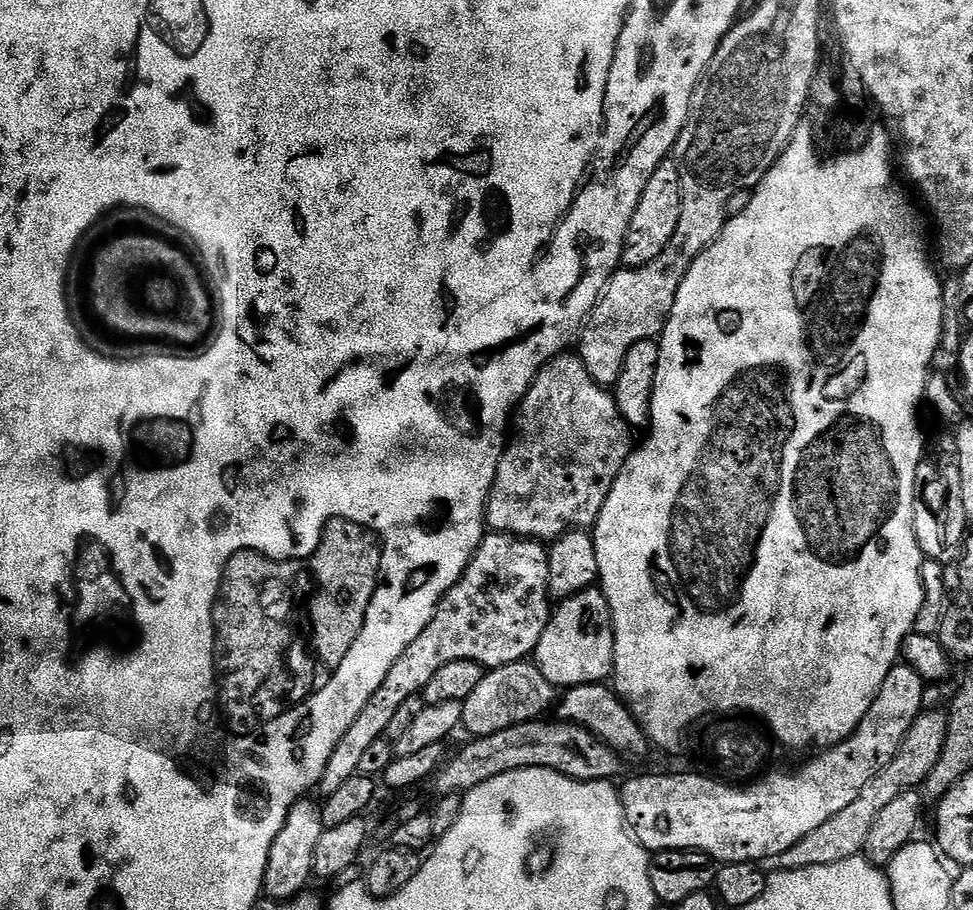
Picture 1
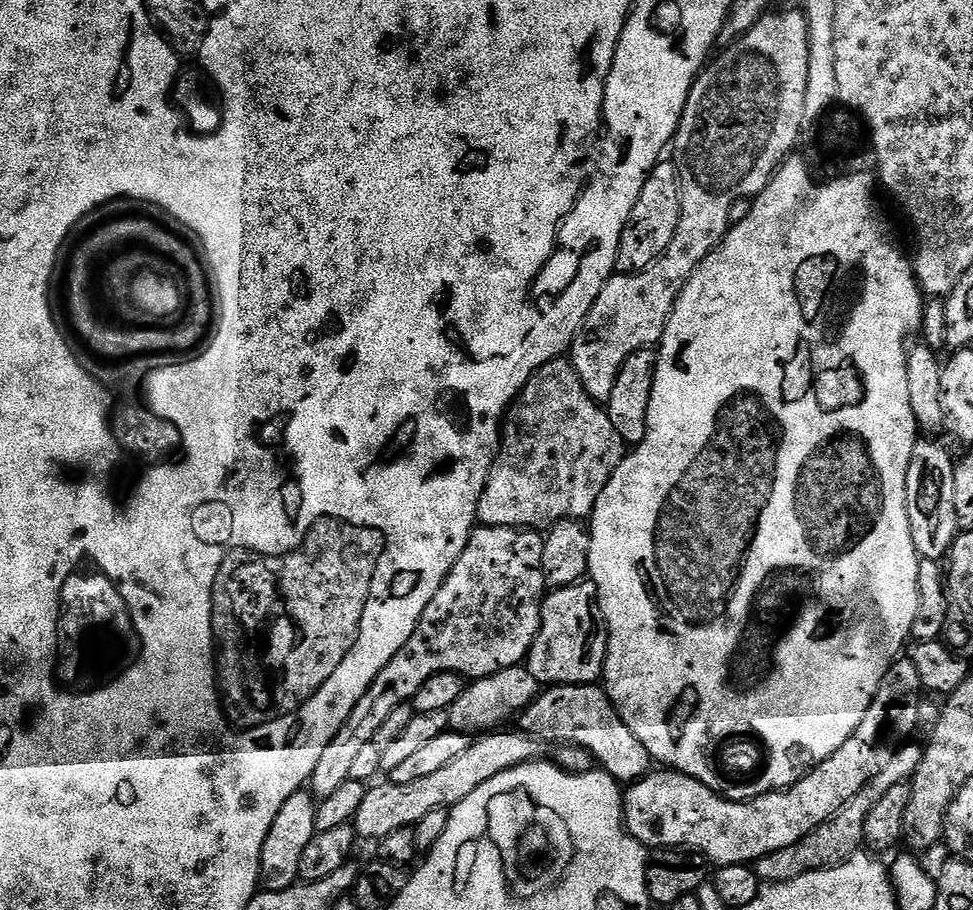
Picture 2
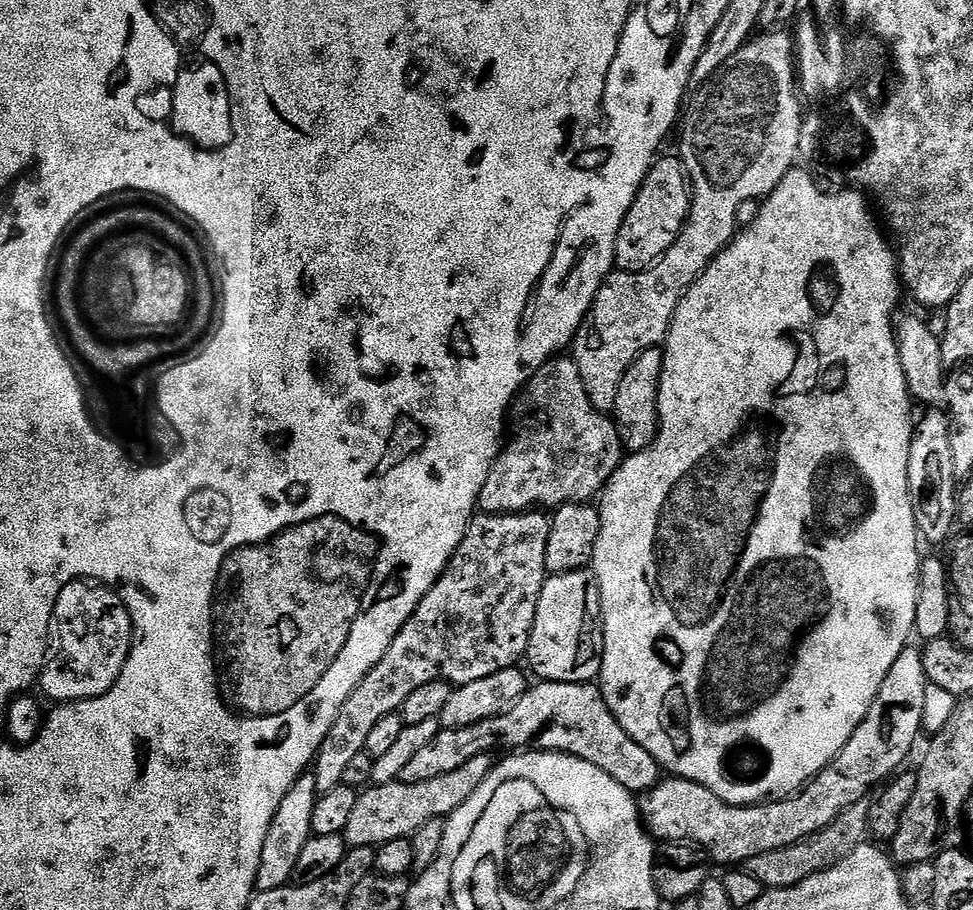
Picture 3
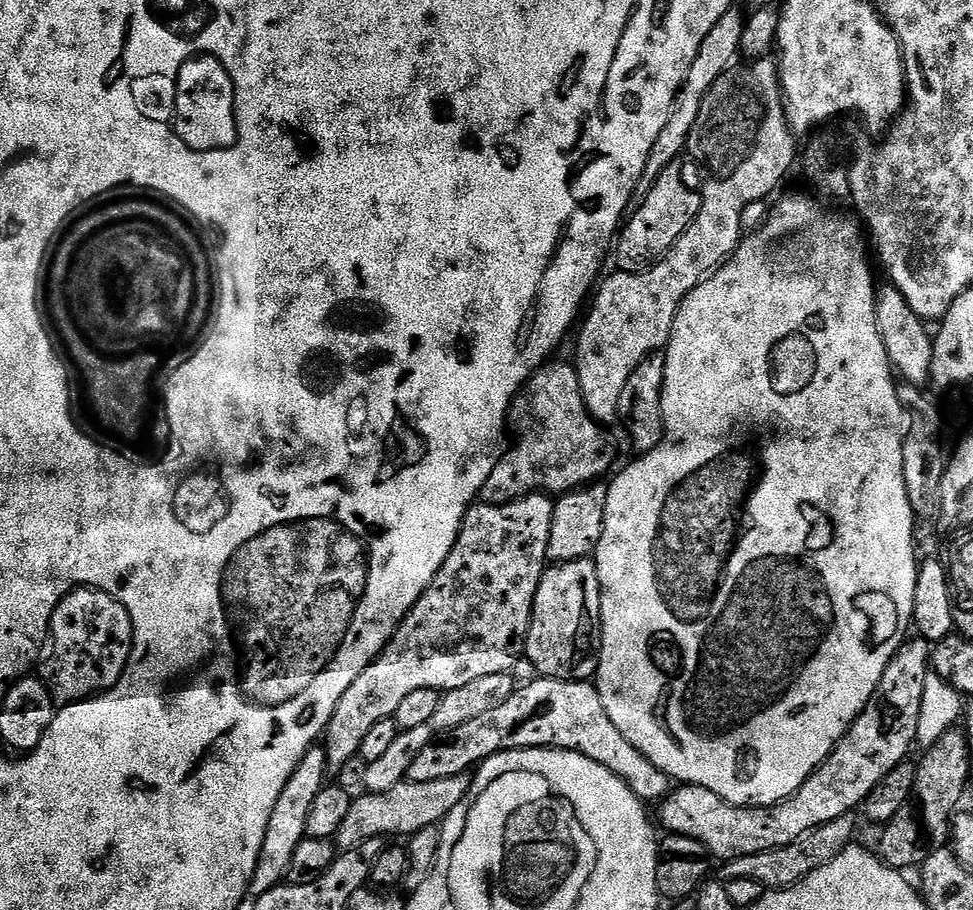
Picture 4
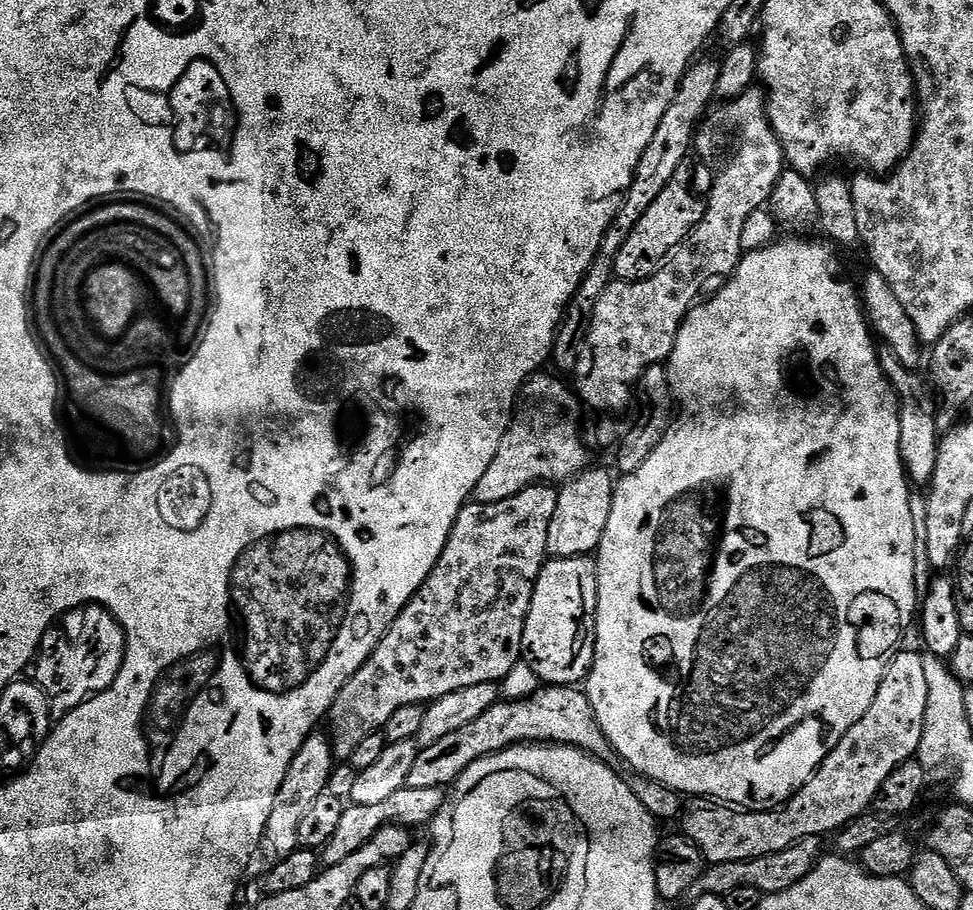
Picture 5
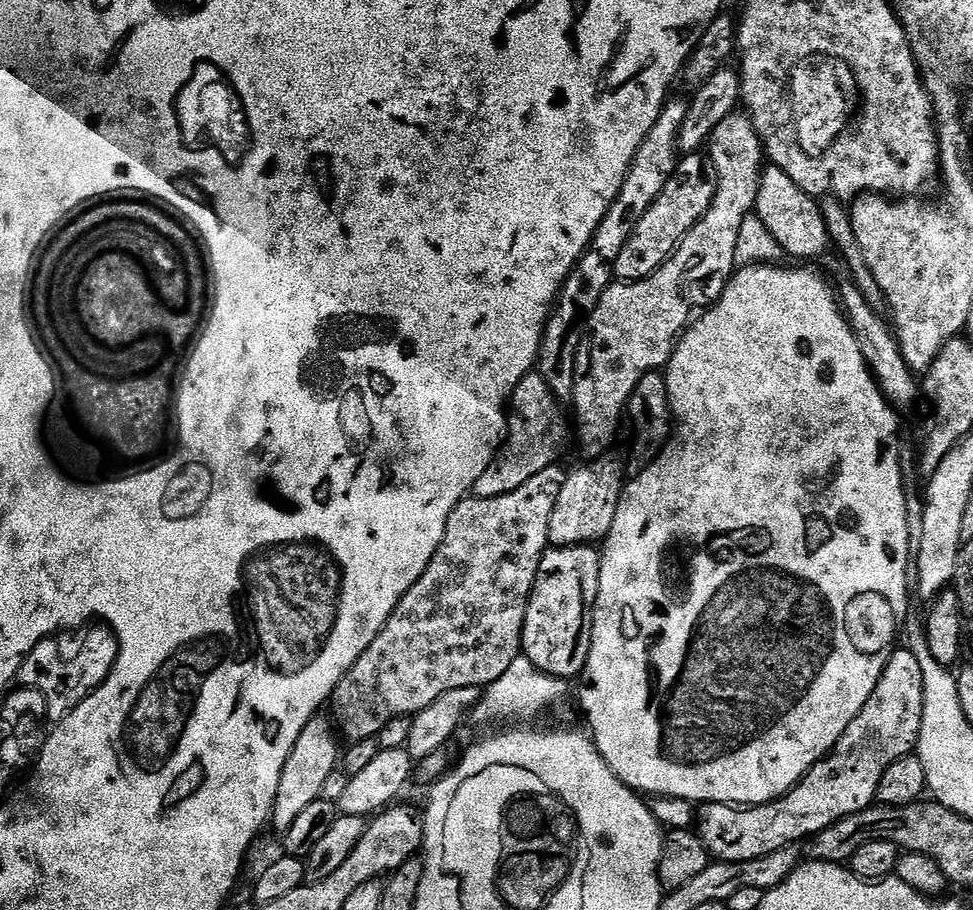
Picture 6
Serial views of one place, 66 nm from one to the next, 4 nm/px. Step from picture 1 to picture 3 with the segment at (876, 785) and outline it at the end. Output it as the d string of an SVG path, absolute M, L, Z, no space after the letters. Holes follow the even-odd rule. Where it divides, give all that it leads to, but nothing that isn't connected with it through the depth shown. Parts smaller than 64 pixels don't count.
M867 799L858 801L850 806L830 826L794 842L781 849L770 850L769 853L758 854L742 864L743 871L753 875L765 889L789 888L822 870L830 870L835 864L842 863L859 844L865 843L868 831L868 805Z

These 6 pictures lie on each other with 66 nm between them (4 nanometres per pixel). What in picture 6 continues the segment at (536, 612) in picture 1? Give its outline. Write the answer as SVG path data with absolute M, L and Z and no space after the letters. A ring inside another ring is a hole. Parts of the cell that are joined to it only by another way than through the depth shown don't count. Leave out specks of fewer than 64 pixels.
M551 466L534 474L530 478L530 482L522 482L522 486L518 486L518 490L510 490L510 494L502 494L498 498L482 498L481 496L465 498L458 506L454 506L454 510L446 522L446 534L442 538L434 558L430 558L430 566L426 566L422 578L418 578L418 582L414 582L414 586L410 586L410 590L406 590L402 602L398 602L398 606L386 622L386 626L382 626L378 638L374 638L374 642L370 642L370 646L366 646L366 650L358 658L358 662L354 662L354 666L350 666L350 670L344 675L342 682L338 682L338 686L332 691L330 709L332 708L333 713L331 712L331 715L345 741L370 740L379 737L382 726L386 726L386 722L390 722L390 718L413 717L416 713L426 710L426 706L430 706L430 702L442 698L442 694L446 694L446 690L487 689L489 684L498 682L498 678L502 678L502 674L506 674L506 670L510 670L510 662L514 662L522 652L520 639L524 633L526 606L532 588L536 585L538 566L550 547L548 543L550 514L554 510L554 502L558 498L558 490L565 475L565 469L560 469L560 466Z

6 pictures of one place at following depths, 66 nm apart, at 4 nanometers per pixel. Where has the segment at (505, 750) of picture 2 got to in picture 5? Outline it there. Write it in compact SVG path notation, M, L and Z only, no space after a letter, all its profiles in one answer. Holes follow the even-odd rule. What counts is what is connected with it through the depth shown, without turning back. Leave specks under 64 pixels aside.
M406 786L402 790L390 794L390 798L375 803L374 806L349 803L344 809L341 820L338 821L338 826L334 829L330 842L324 844L318 859L324 868L338 866L343 860L350 858L350 854L354 854L354 850L366 846L366 842L370 842L372 835L388 824L402 824L409 830L417 830L416 828L422 827L423 824L424 827L431 825L432 820L442 810L445 803L445 789L434 786L418 790Z

